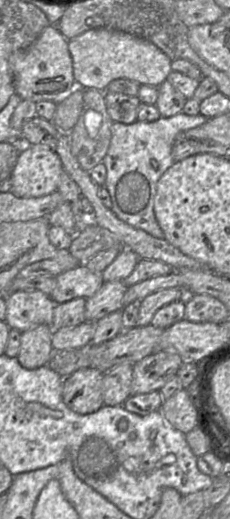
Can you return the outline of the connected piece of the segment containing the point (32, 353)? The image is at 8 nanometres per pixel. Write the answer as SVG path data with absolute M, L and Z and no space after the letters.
M39 324L21 333L17 359L26 369L35 369L49 363L55 350L52 347L53 328Z

